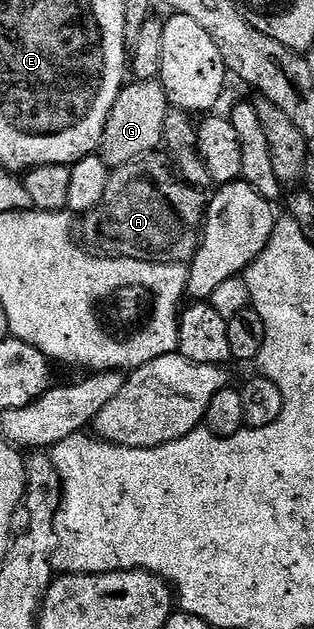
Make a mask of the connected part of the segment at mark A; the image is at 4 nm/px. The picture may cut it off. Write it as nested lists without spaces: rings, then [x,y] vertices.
[[[157,151],[149,152],[111,171],[108,188],[104,190],[104,198],[100,198],[97,209],[81,217],[82,232],[87,240],[85,243],[98,244],[102,240],[106,247],[103,249],[109,250],[113,255],[136,258],[149,264],[186,264],[194,259],[194,254],[198,251],[207,203],[207,197],[199,189],[186,183],[174,171],[165,155]]]

